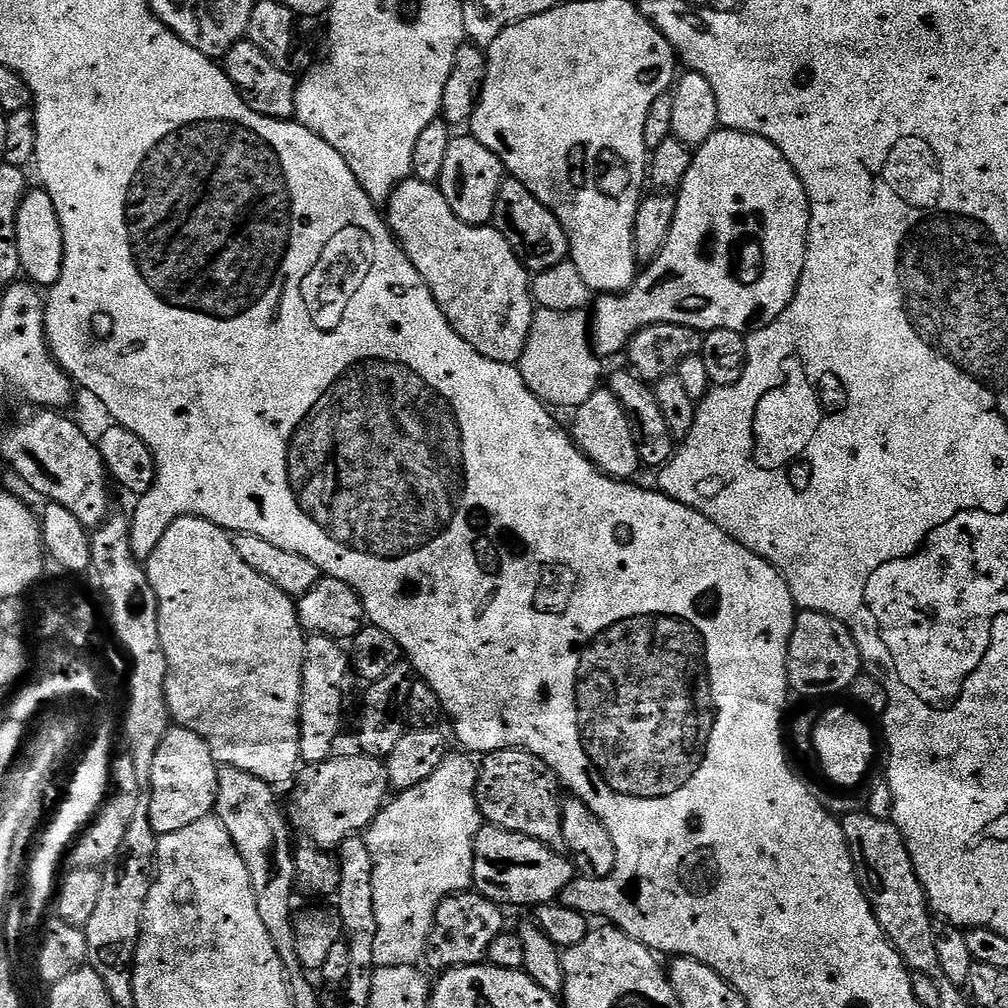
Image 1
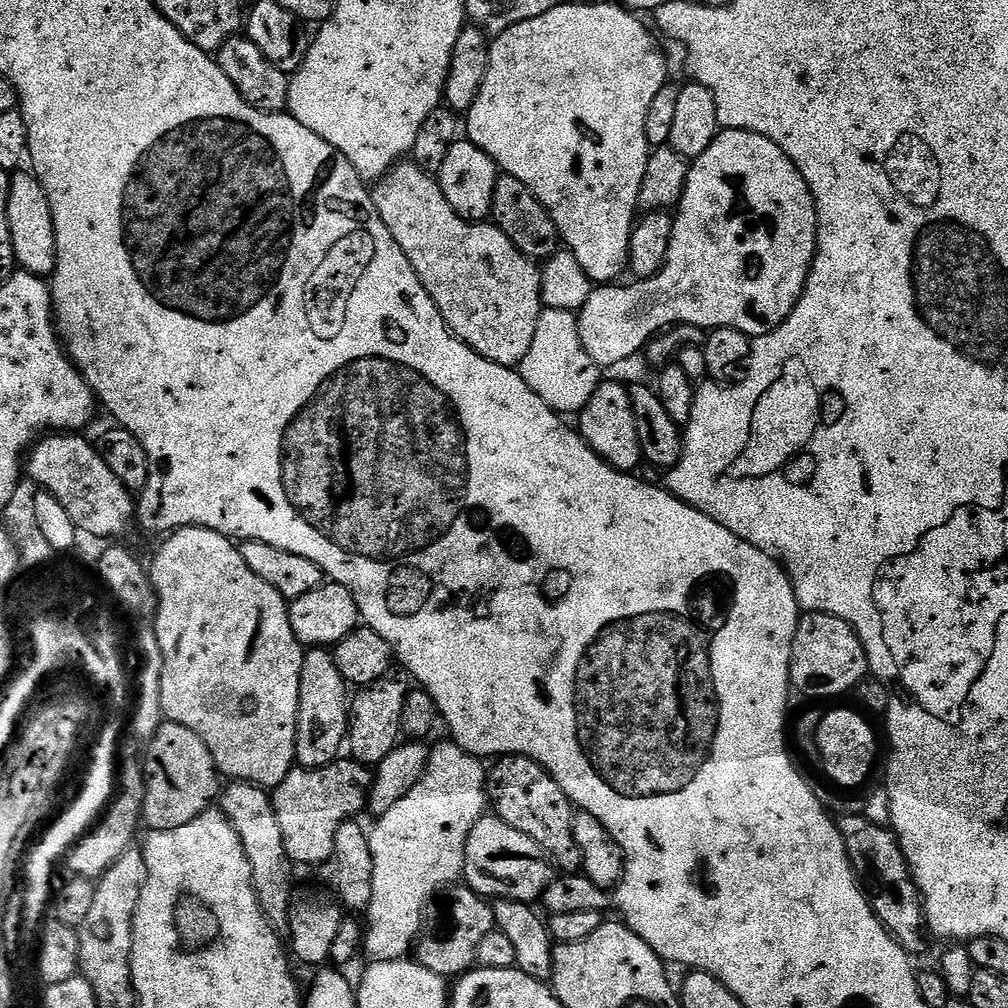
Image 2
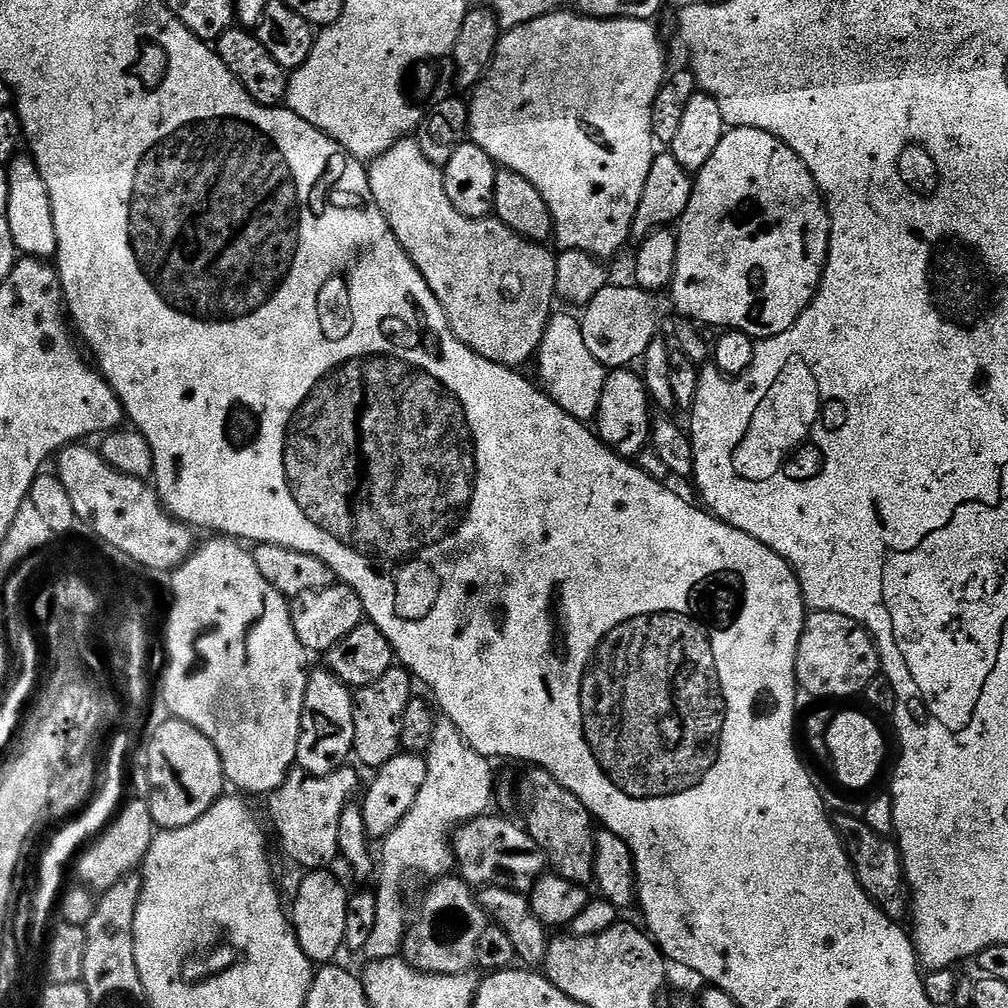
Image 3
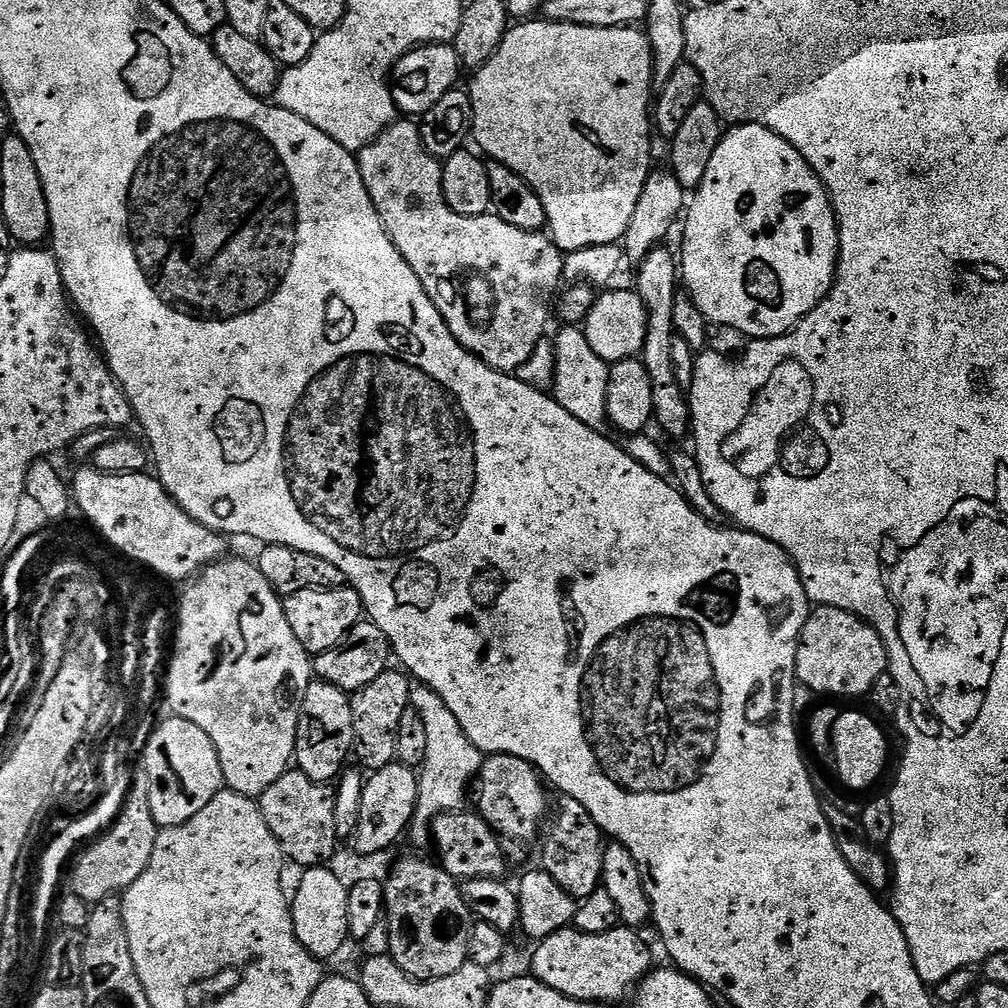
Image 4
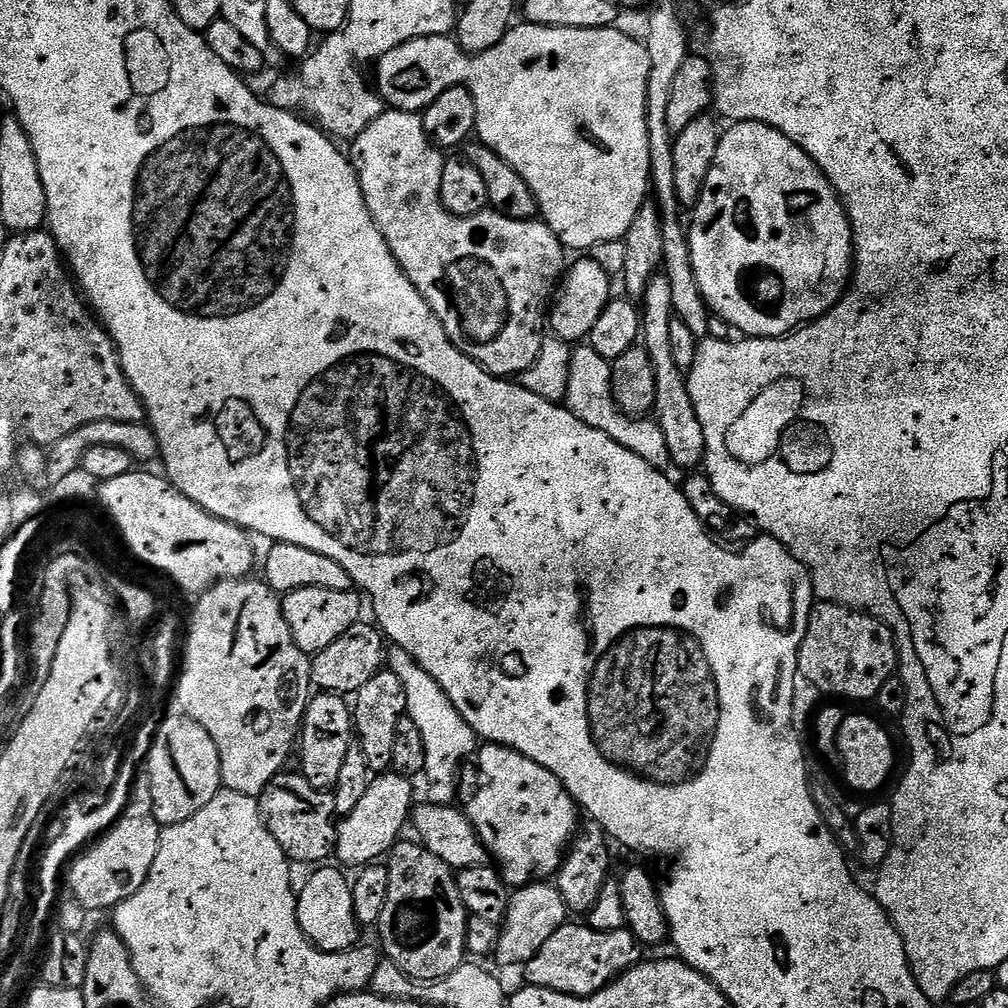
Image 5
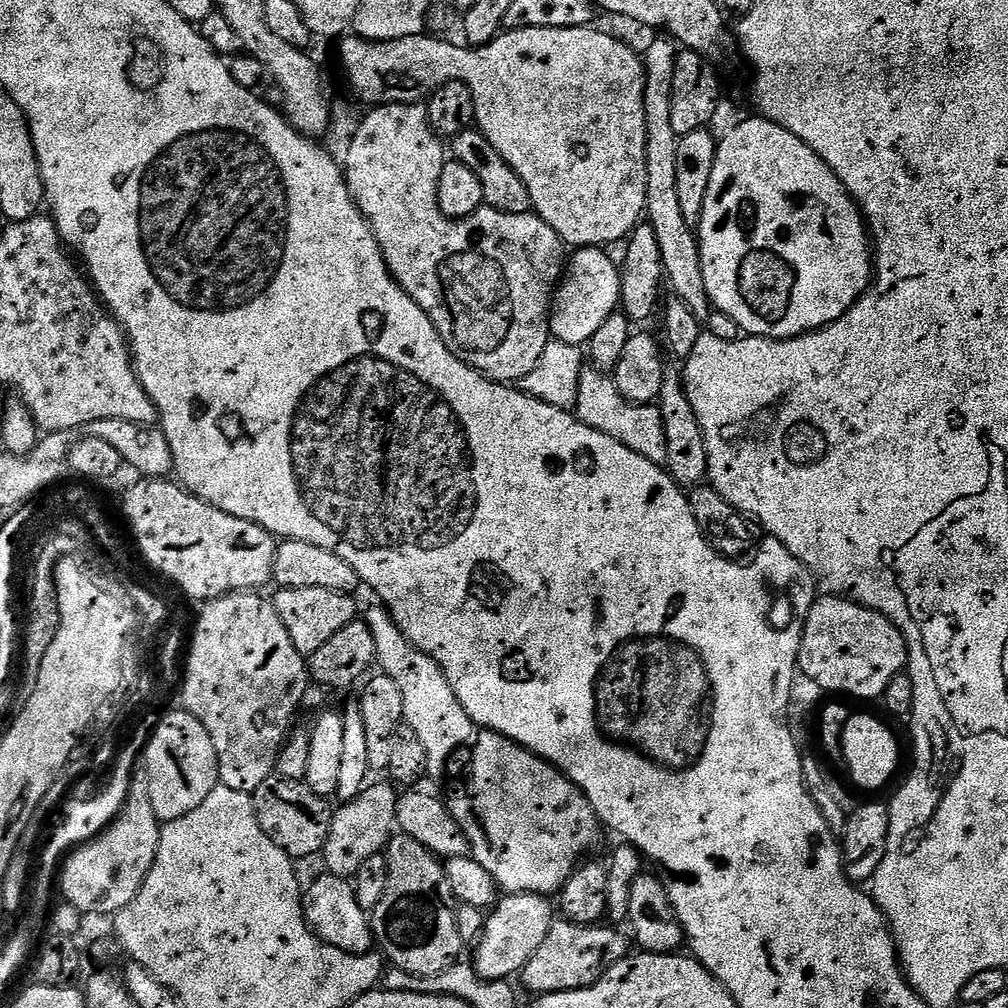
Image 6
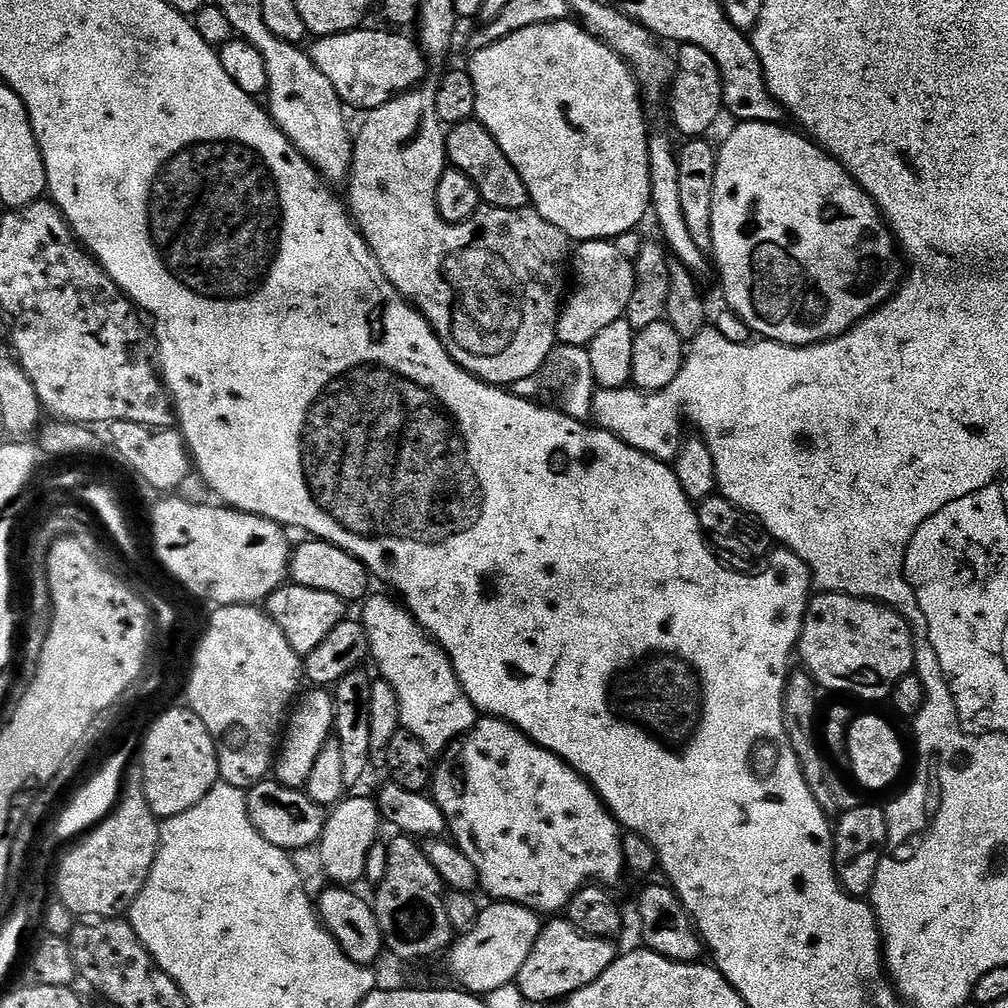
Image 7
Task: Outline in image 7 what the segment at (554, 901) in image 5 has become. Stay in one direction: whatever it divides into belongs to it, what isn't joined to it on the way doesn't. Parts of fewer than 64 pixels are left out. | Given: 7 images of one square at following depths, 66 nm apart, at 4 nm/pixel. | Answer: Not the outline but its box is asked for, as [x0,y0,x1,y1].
[446,902,542,994]

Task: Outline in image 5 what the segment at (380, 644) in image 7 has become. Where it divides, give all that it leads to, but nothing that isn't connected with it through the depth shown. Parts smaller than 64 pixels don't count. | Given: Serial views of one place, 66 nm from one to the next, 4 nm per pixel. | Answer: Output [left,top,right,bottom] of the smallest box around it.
[386,647,478,804]

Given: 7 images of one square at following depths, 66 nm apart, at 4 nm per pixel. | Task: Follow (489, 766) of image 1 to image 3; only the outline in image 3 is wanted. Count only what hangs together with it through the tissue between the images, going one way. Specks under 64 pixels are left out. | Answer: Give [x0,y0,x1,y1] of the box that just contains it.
[520,766,596,885]

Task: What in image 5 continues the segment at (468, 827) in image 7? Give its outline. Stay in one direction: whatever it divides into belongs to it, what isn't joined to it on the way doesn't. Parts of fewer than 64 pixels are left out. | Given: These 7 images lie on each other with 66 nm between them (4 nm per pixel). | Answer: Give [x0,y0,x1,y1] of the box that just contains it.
[458,742,582,889]

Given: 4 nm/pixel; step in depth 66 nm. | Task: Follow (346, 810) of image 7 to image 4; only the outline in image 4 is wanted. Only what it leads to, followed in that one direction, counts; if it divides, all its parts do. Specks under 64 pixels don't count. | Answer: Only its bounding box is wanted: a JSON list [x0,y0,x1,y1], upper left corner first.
[354,762,420,856]

